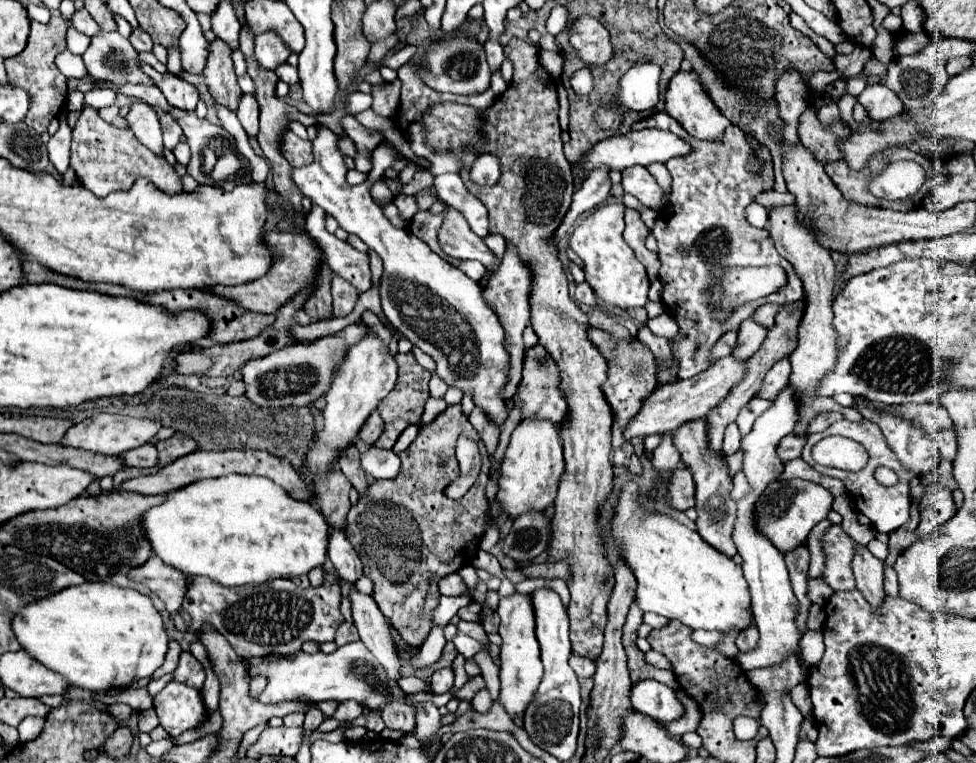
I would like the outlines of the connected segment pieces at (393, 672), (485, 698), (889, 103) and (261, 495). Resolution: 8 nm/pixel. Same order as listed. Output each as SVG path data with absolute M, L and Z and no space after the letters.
M350 585L350 603L352 603L352 617L354 625L360 633L362 643L372 651L372 655L382 663L386 669L388 679L400 679L400 659L396 655L396 645L392 641L390 625L378 605L374 603L372 595L362 595L356 585Z
M480 689L474 697L472 697L472 709L476 711L476 713L488 713L490 711L490 707L492 707L492 695L490 695L490 691L488 689Z
M884 83L866 87L860 93L858 103L862 103L864 109L868 111L868 115L874 119L886 119L890 115L896 115L904 107L902 101L898 99L898 95L892 89L888 89Z
M228 475L228 477L218 477L218 479L202 479L202 481L194 481L190 483L188 487L180 487L172 493L166 495L166 501L152 507L150 511L146 511L142 515L142 529L146 533L146 539L148 543L152 545L152 553L156 557L160 557L166 565L178 569L180 573L188 575L188 577L194 577L194 575L204 575L204 577L210 577L214 579L216 583L220 585L248 585L248 583L264 583L264 581L270 581L270 579L278 579L278 577L296 577L296 575L302 575L302 573L308 573L312 567L318 567L324 563L326 559L326 549L328 549L328 537L330 537L330 525L326 523L326 519L314 509L310 507L308 503L304 501L296 501L296 499L290 499L286 493L282 493L282 489L272 483L270 479L266 477L256 477L256 475Z

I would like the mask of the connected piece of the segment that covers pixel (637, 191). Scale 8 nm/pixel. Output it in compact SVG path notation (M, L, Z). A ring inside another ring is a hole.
M630 167L622 171L622 187L626 193L638 197L646 207L656 209L662 199L662 189L646 167Z

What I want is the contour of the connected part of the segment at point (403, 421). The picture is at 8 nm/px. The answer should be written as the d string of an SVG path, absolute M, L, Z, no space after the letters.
M406 353L406 355L396 355L394 357L396 363L398 363L398 381L396 381L396 387L394 391L390 391L390 395L386 399L382 399L382 403L378 405L378 413L380 417L384 419L386 423L386 429L384 433L380 435L380 439L374 443L378 449L392 449L398 435L410 425L410 423L418 423L420 421L420 415L424 411L424 403L426 399L430 397L428 393L428 381L430 381L430 371L426 371L424 367L420 367L414 359L412 353Z

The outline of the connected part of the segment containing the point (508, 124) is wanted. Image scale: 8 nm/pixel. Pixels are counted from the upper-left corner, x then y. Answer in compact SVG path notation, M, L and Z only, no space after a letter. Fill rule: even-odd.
M512 39L506 45L506 55L514 63L514 77L508 89L496 99L494 107L486 113L486 125L484 133L488 135L486 141L480 139L482 127L478 127L478 111L474 107L466 105L456 105L456 103L442 103L430 107L430 111L424 115L424 127L428 133L428 143L430 147L438 149L452 149L458 159L462 159L462 181L468 187L472 195L476 195L486 207L490 215L490 233L500 233L506 241L512 241L518 247L518 253L524 259L530 259L536 263L534 267L534 295L532 295L532 329L538 335L540 345L548 351L548 355L556 361L562 383L560 391L564 393L564 399L568 403L566 417L560 427L560 437L564 443L564 461L566 469L560 479L560 489L558 497L554 501L554 517L552 517L552 551L548 561L558 561L564 559L570 569L572 569L572 581L568 583L570 587L570 607L568 607L568 617L570 617L570 641L572 641L572 651L578 655L590 655L598 657L602 651L604 643L604 627L606 627L606 603L610 599L610 591L614 587L614 569L610 567L608 559L604 559L604 549L600 545L600 533L596 529L596 513L598 505L606 499L606 495L612 489L612 465L610 465L610 427L612 427L612 407L608 405L604 393L602 393L602 383L608 377L608 367L602 355L590 347L590 341L578 327L562 327L558 319L554 319L554 311L558 309L558 315L570 315L574 323L582 321L588 323L588 317L580 311L580 307L568 297L568 281L562 271L562 263L546 247L546 235L558 227L558 221L562 221L562 215L566 215L566 207L570 207L570 199L574 195L574 177L568 159L564 157L562 151L562 137L560 137L560 123L558 123L558 91L556 83L550 77L550 73L540 65L538 61L538 47L532 43L524 43L520 39ZM492 153L500 161L500 179L492 187L480 187L470 179L470 167L474 165L476 159L485 154Z

